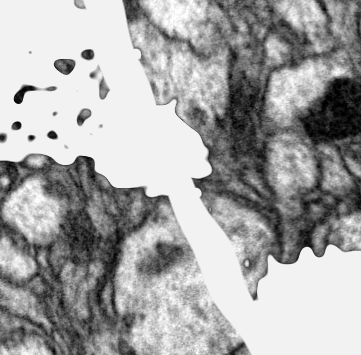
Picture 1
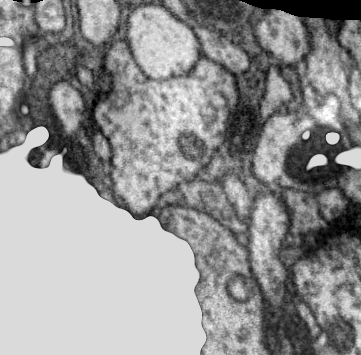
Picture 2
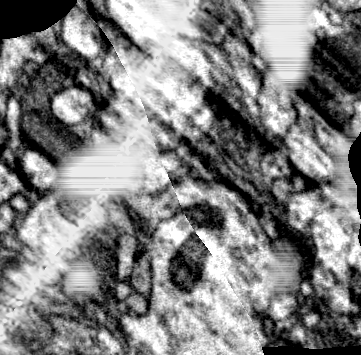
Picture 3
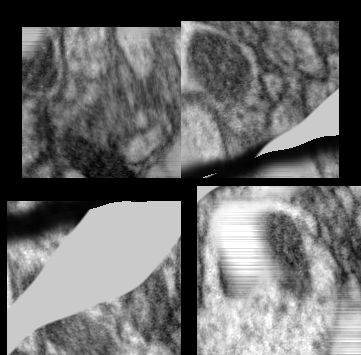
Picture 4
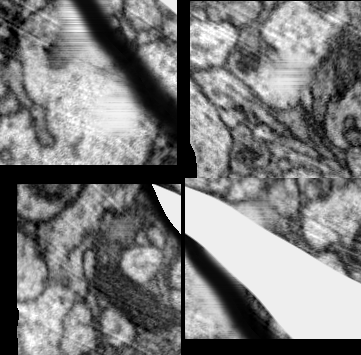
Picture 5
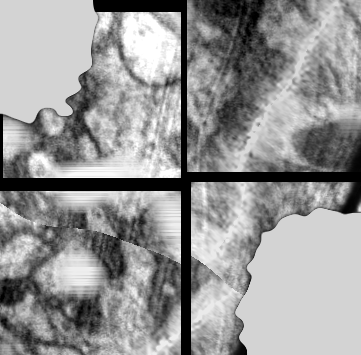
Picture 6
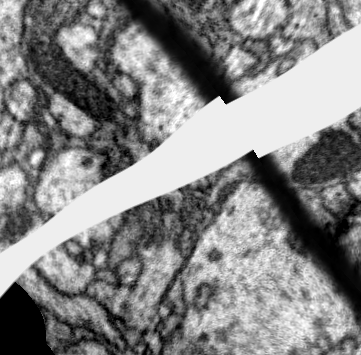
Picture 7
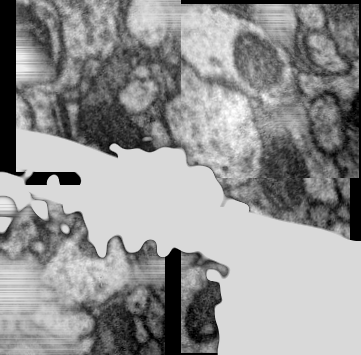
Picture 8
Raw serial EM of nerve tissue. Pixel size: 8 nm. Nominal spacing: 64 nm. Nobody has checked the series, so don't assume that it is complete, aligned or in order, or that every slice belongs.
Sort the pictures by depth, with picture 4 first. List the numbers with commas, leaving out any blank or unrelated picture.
4, 8, 3, 5, 1, 7, 2, 6

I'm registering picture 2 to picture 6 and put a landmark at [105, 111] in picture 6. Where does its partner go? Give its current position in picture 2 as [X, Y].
[114, 106]

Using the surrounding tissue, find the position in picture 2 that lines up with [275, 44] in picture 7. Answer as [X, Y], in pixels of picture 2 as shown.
[305, 82]

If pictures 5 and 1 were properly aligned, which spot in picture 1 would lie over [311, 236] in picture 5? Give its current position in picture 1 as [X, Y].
[278, 100]

